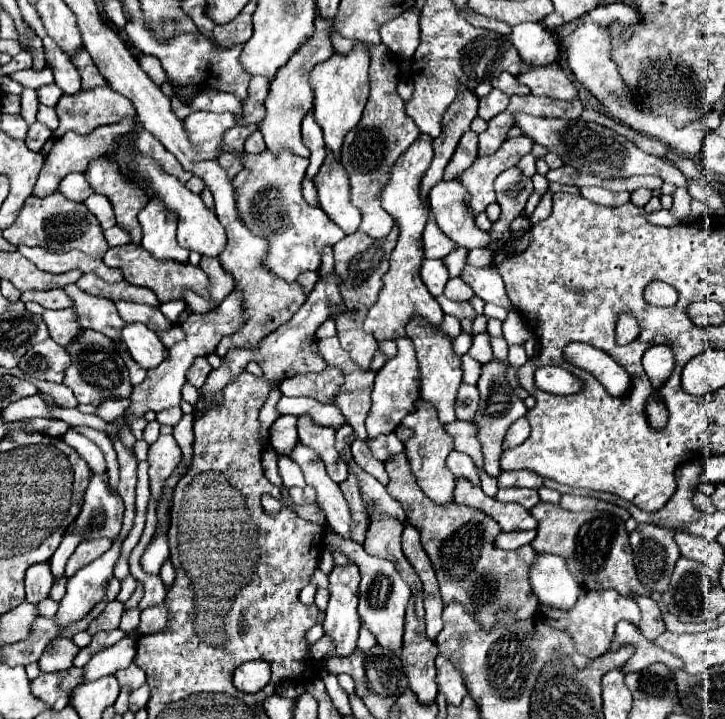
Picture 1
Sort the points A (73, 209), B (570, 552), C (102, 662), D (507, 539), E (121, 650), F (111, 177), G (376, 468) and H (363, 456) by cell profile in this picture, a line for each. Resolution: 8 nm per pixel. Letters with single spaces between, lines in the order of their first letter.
A
B
C E
D
F
G H

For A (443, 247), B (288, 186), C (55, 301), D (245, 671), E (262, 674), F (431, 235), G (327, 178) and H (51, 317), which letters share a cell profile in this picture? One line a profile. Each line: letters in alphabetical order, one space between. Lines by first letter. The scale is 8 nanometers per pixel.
A F
B
C
D E
G
H

